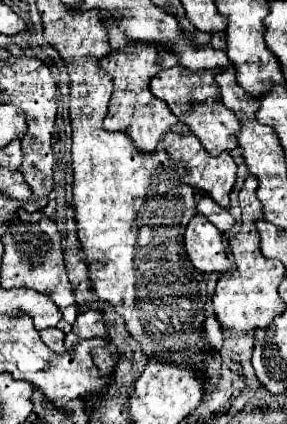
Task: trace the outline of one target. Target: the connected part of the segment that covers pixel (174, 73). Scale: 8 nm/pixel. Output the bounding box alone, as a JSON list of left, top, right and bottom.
[151,65,241,155]

